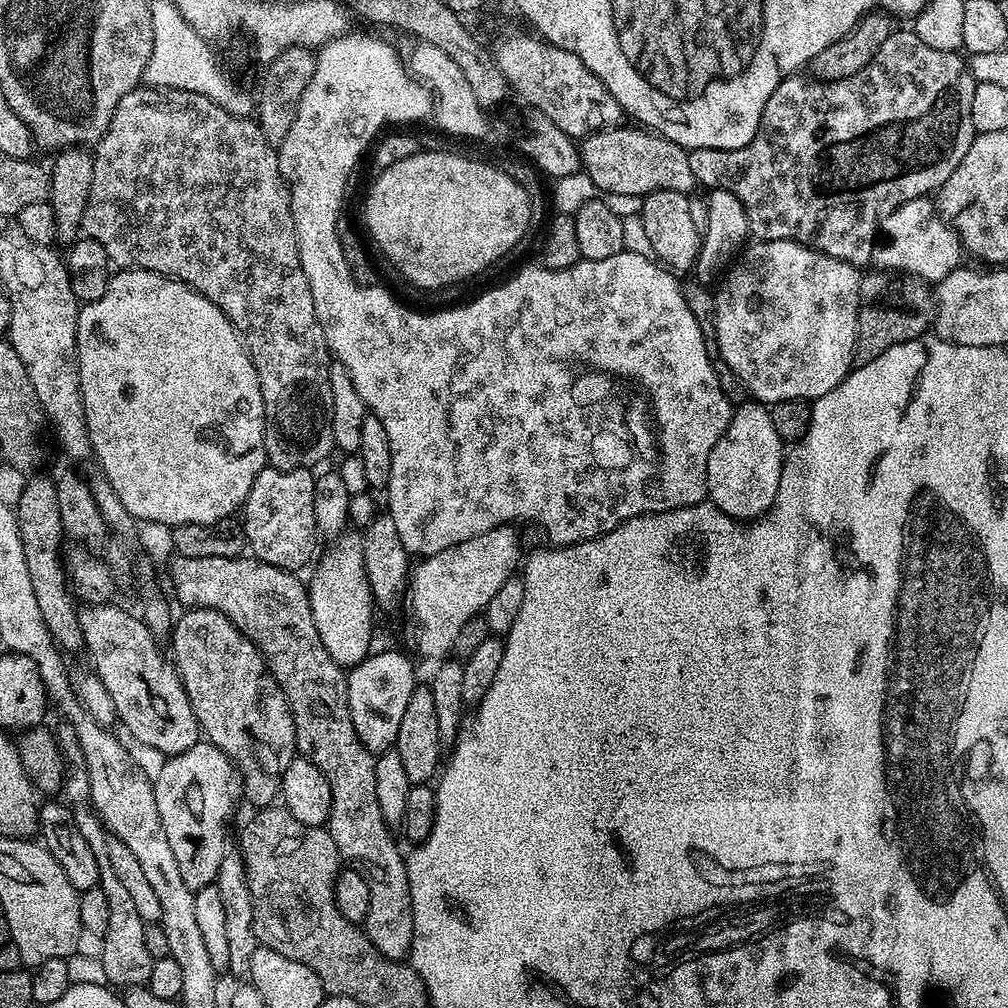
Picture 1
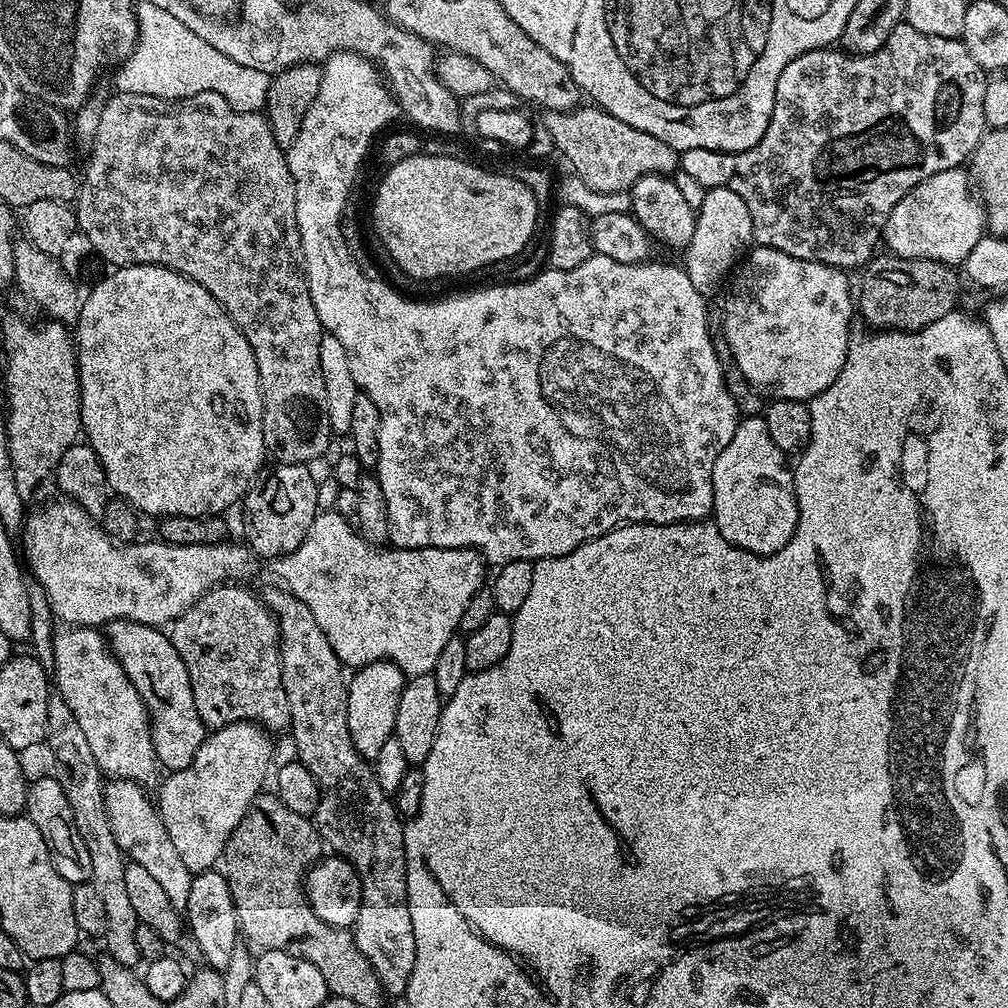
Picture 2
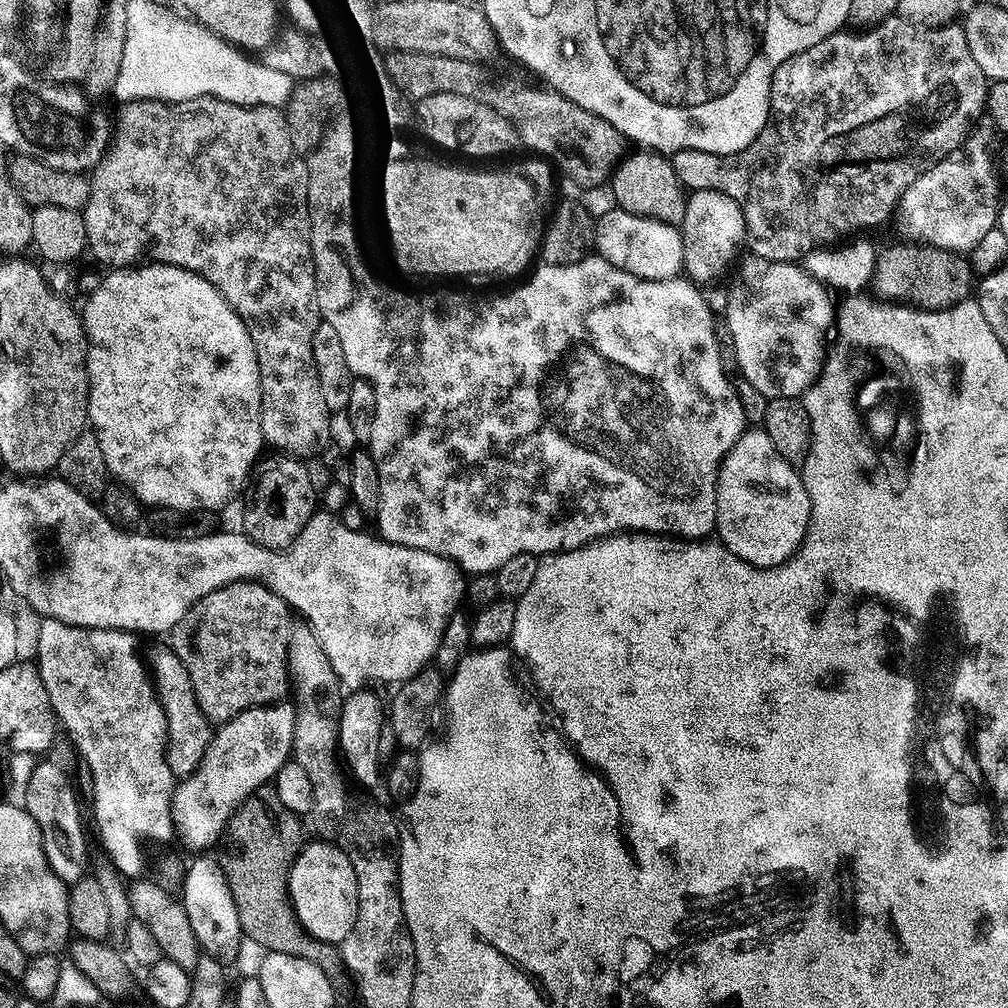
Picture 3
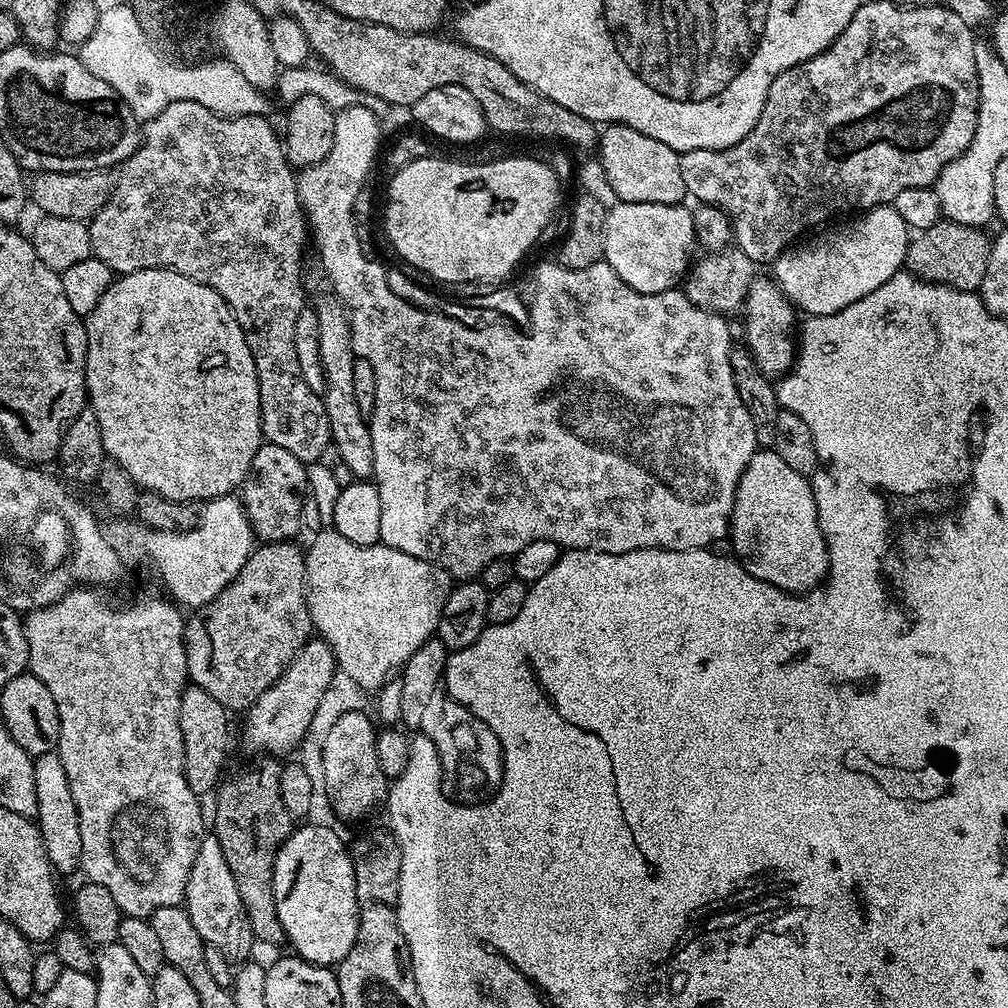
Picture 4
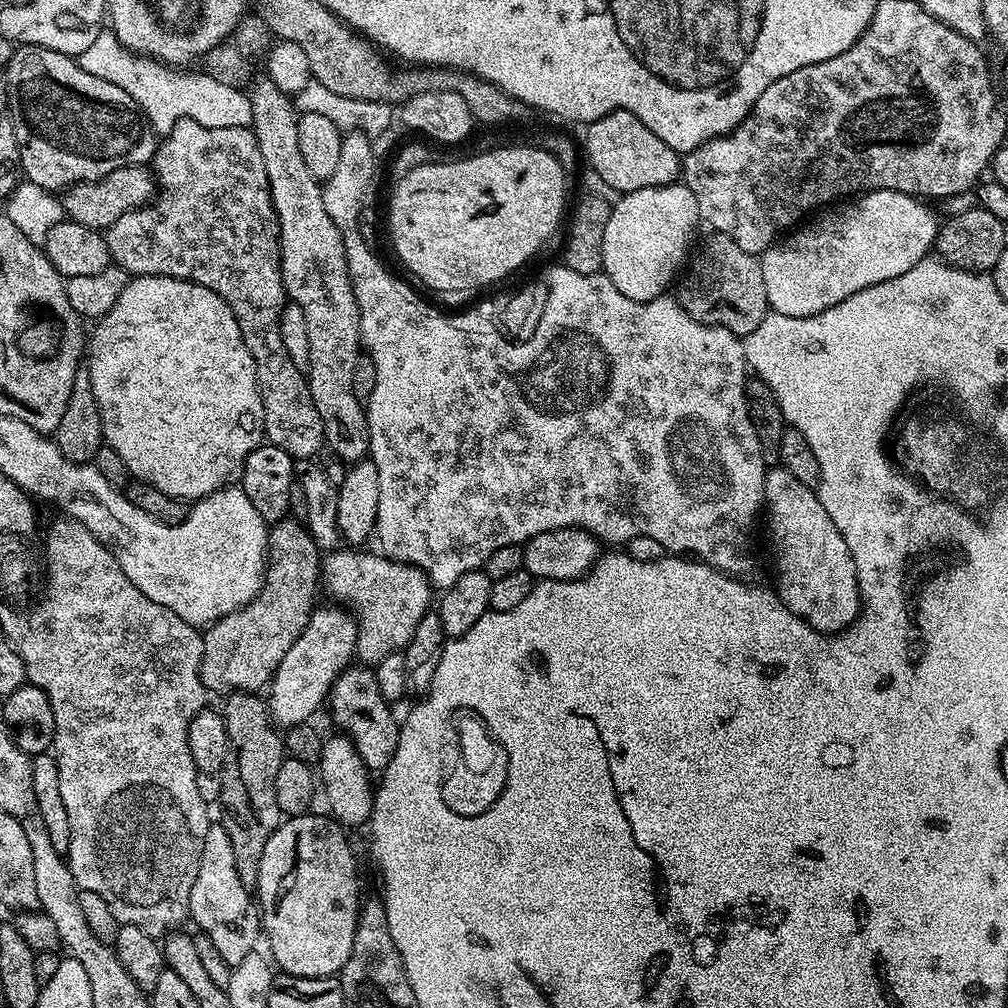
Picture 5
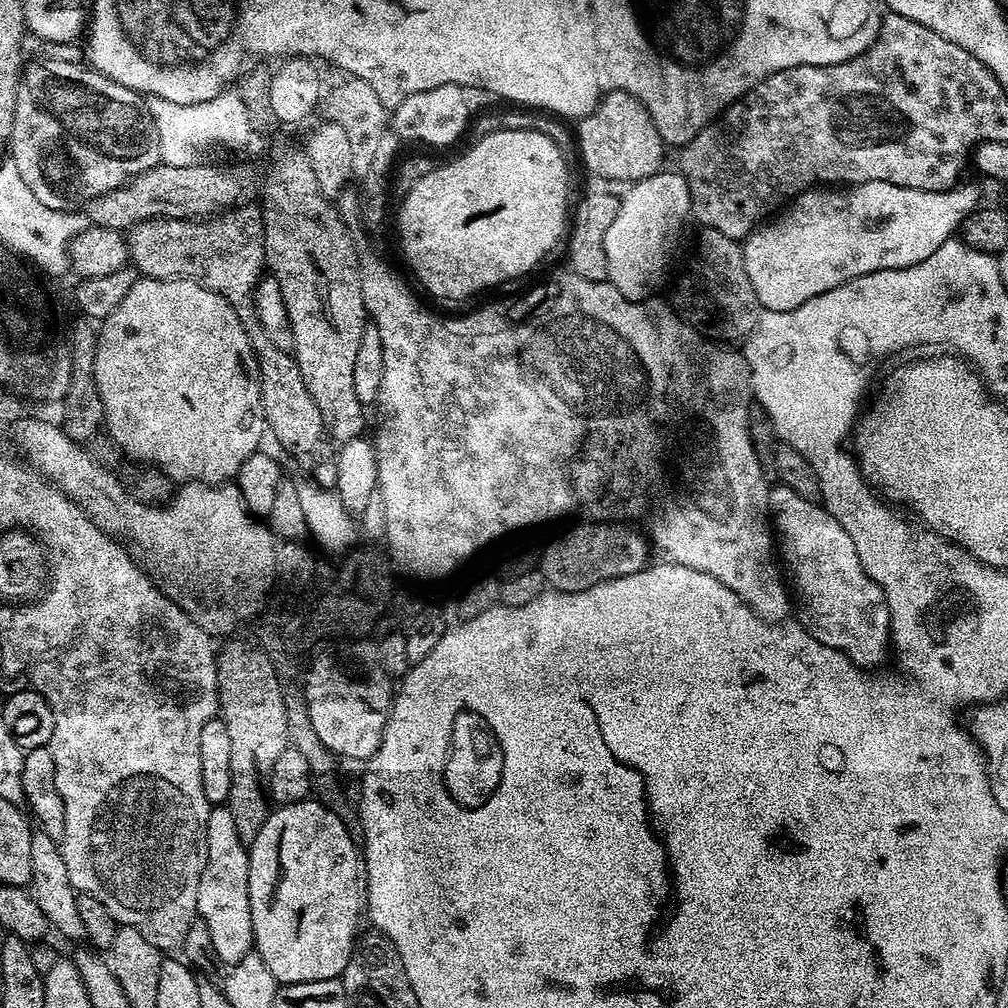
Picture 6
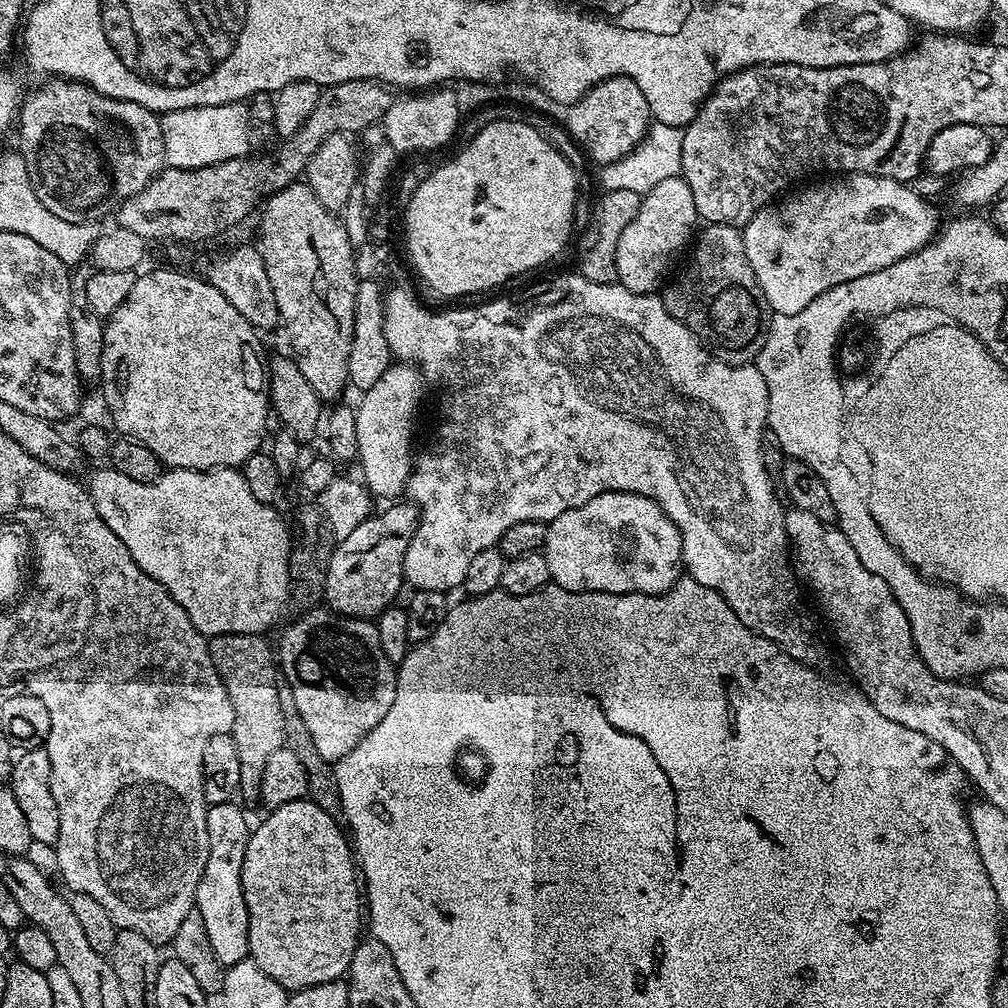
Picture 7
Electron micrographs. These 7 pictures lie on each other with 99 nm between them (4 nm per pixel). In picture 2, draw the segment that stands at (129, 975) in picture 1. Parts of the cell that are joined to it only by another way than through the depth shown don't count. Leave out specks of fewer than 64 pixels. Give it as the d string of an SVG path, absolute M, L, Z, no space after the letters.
M55 690L48 693L46 706L46 744L52 747L52 756L56 759L55 771L62 782L62 790L66 790L66 799L70 801L70 810L74 810L74 826L78 826L78 834L82 834L82 842L86 842L86 850L90 853L92 867L91 884L102 898L106 906L106 934L103 943L108 943L107 955L127 968L136 968L141 963L138 945L134 942L134 930L138 923L134 914L134 905L126 890L126 857L114 842L114 834L110 830L110 820L106 814L104 802L105 777L100 771L98 762L90 751L90 742L86 742L86 734L82 734L82 726L78 726L78 718L74 718L74 710L66 706L66 698Z

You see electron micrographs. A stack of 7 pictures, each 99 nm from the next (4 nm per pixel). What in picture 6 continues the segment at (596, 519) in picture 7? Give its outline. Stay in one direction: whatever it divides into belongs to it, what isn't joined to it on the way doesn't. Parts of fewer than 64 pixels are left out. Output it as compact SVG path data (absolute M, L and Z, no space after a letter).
M580 522L584 524L572 524L569 528L561 530L557 536L552 536L544 544L540 552L538 563L544 571L544 579L555 591L577 592L586 590L598 582L606 582L610 578L622 578L626 574L641 572L649 567L648 548L649 541L645 533L639 527L628 522Z

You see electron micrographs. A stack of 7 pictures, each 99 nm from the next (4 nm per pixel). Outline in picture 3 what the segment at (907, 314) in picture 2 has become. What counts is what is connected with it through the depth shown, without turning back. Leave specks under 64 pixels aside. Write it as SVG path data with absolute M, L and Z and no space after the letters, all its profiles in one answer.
M903 242L904 244L896 244L888 253L881 255L876 263L876 273L872 276L871 287L876 288L875 295L881 300L886 300L889 302L907 302L918 308L930 308L930 309L944 309L948 308L950 305L960 304L961 301L969 297L969 292L971 286L973 289L974 280L972 284L972 276L974 277L974 269L972 267L971 261L959 253L949 251L948 249L940 249L934 245L921 244L919 242Z

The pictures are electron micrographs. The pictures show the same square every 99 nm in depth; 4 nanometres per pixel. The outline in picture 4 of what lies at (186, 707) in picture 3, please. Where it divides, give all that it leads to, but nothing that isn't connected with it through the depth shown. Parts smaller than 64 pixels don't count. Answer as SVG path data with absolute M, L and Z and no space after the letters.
M195 686L185 687L180 706L184 777L190 790L194 790L197 794L208 791L211 793L221 783L220 771L223 770L224 759L228 756L228 716L230 717L229 709L214 702L214 698L206 694L206 690Z

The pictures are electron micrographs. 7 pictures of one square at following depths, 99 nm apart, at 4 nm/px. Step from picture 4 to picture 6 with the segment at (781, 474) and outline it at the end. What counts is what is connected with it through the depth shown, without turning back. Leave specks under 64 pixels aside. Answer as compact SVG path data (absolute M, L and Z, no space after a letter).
M777 483L770 492L770 516L782 545L783 563L786 568L788 563L788 568L792 571L790 588L794 593L794 604L798 612L800 608L799 623L804 631L809 632L818 642L822 642L822 646L845 652L858 668L873 670L872 668L878 667L887 656L889 659L892 615L886 602L886 594L882 594L878 582L874 582L867 568L862 566L850 534L846 534L839 520L834 519L827 508L817 501L802 498L802 494L796 494L781 483Z

